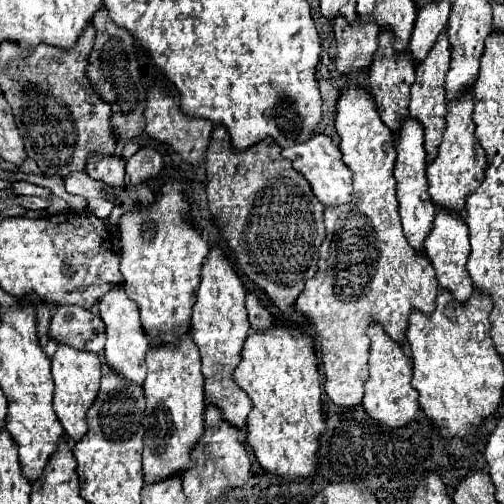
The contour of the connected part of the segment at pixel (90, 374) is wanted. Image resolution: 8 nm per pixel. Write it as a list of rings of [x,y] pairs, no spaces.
[[[59,345],[55,357],[51,359],[51,373],[55,381],[53,393],[53,409],[71,441],[79,441],[87,433],[87,411],[97,399],[99,379],[101,379],[101,361],[93,353],[69,349],[69,345]]]

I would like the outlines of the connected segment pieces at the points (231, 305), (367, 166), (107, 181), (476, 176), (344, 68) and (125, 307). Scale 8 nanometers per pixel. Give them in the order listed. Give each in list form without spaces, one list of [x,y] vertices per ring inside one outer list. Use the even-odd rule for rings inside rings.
[[[213,247],[211,253],[207,255],[207,261],[203,263],[201,269],[201,285],[197,289],[197,303],[193,307],[193,325],[191,325],[191,339],[199,349],[201,361],[203,361],[203,375],[205,375],[205,405],[215,405],[221,413],[223,419],[229,421],[233,427],[237,429],[245,429],[247,427],[247,415],[251,411],[251,399],[249,395],[233,381],[233,371],[241,361],[241,349],[249,331],[249,321],[247,321],[247,309],[245,309],[245,289],[243,283],[239,279],[239,275],[235,273],[235,269],[231,267],[229,259],[223,255],[221,249]]]
[[[349,85],[343,89],[337,111],[335,111],[335,127],[341,137],[341,155],[343,163],[353,173],[353,199],[349,205],[341,207],[325,207],[325,227],[327,235],[323,245],[319,247],[319,271],[317,275],[307,281],[303,293],[297,299],[297,309],[311,321],[311,335],[319,339],[321,349],[321,361],[325,371],[325,383],[323,389],[327,397],[341,405],[341,407],[353,407],[363,401],[363,385],[369,379],[369,337],[367,327],[371,323],[377,323],[383,327],[383,331],[397,341],[399,345],[405,343],[405,331],[409,327],[409,315],[413,311],[421,313],[433,313],[435,299],[439,293],[435,271],[431,261],[425,253],[417,253],[405,239],[401,229],[401,219],[397,211],[397,197],[395,197],[395,143],[393,133],[379,117],[379,111],[373,103],[373,99],[359,87]]]
[[[89,157],[87,175],[95,181],[101,181],[107,187],[119,187],[125,181],[125,161],[119,157]]]
[[[465,91],[453,103],[447,103],[447,127],[443,133],[443,143],[439,145],[439,153],[435,161],[427,167],[429,179],[429,195],[437,207],[451,209],[461,213],[465,209],[467,195],[481,185],[485,175],[485,151],[475,141],[475,123],[473,123],[473,101],[471,93]]]
[[[337,17],[335,21],[335,39],[337,39],[337,57],[335,57],[335,67],[339,75],[347,75],[351,71],[365,71],[369,69],[373,61],[373,53],[377,51],[377,37],[379,37],[379,27],[375,23],[361,23],[357,27],[349,25],[345,19]]]
[[[115,285],[101,301],[99,301],[99,315],[107,327],[107,343],[105,343],[105,361],[109,369],[119,373],[125,381],[131,381],[135,385],[143,385],[145,381],[145,353],[149,349],[149,339],[143,333],[143,327],[139,323],[139,309],[137,305],[125,295],[125,289],[121,285]]]

